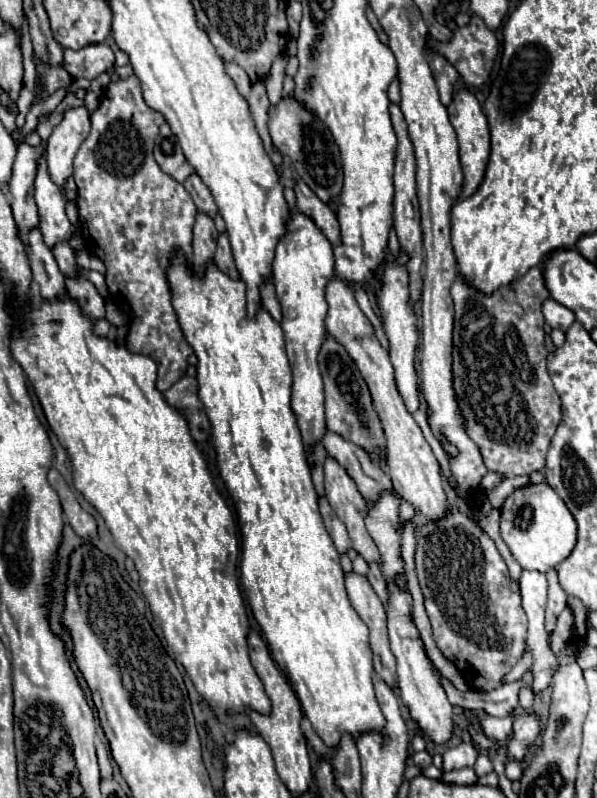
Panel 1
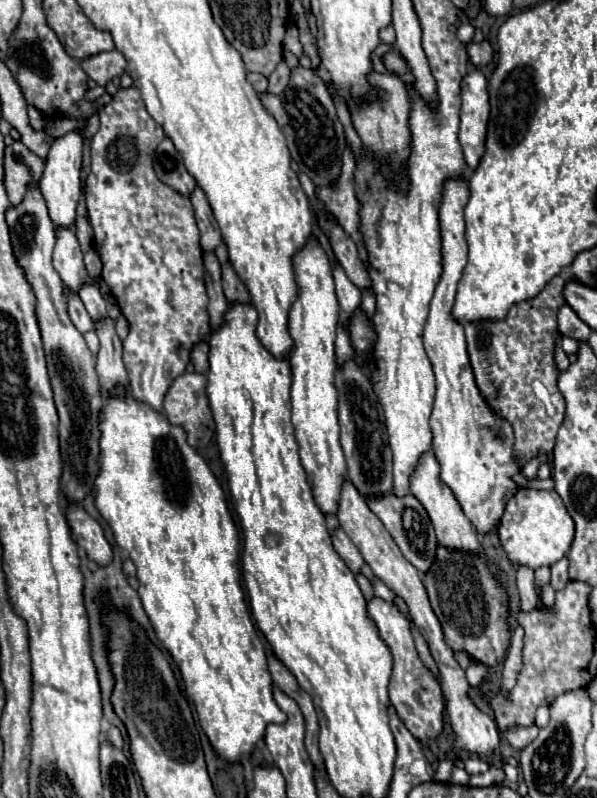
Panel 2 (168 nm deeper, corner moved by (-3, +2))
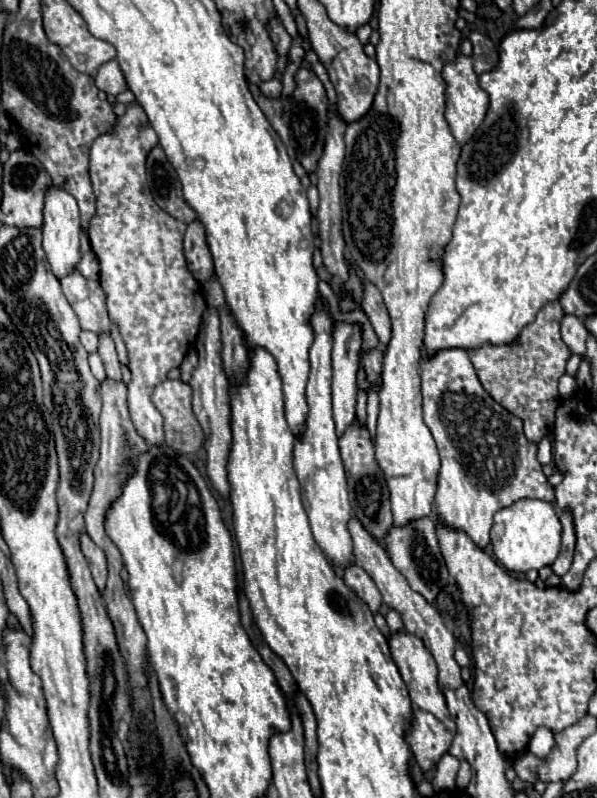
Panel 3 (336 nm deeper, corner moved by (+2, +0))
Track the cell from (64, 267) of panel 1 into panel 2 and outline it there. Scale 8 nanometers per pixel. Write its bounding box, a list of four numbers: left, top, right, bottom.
[78,282,106,320]

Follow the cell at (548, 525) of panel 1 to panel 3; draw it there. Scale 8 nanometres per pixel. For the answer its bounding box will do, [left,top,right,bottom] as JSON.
[491,498,561,572]

